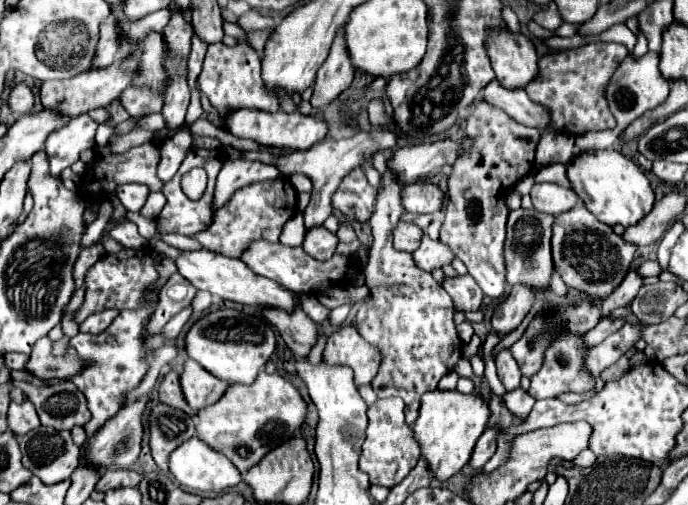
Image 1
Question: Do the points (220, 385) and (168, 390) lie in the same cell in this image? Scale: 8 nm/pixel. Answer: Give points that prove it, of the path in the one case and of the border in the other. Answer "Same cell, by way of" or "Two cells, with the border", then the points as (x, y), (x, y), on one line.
Two cells, with the border (179, 375), (179, 387), (181, 387), (182, 389), (183, 399), (186, 400), (188, 406), (190, 406), (192, 410), (197, 411)

